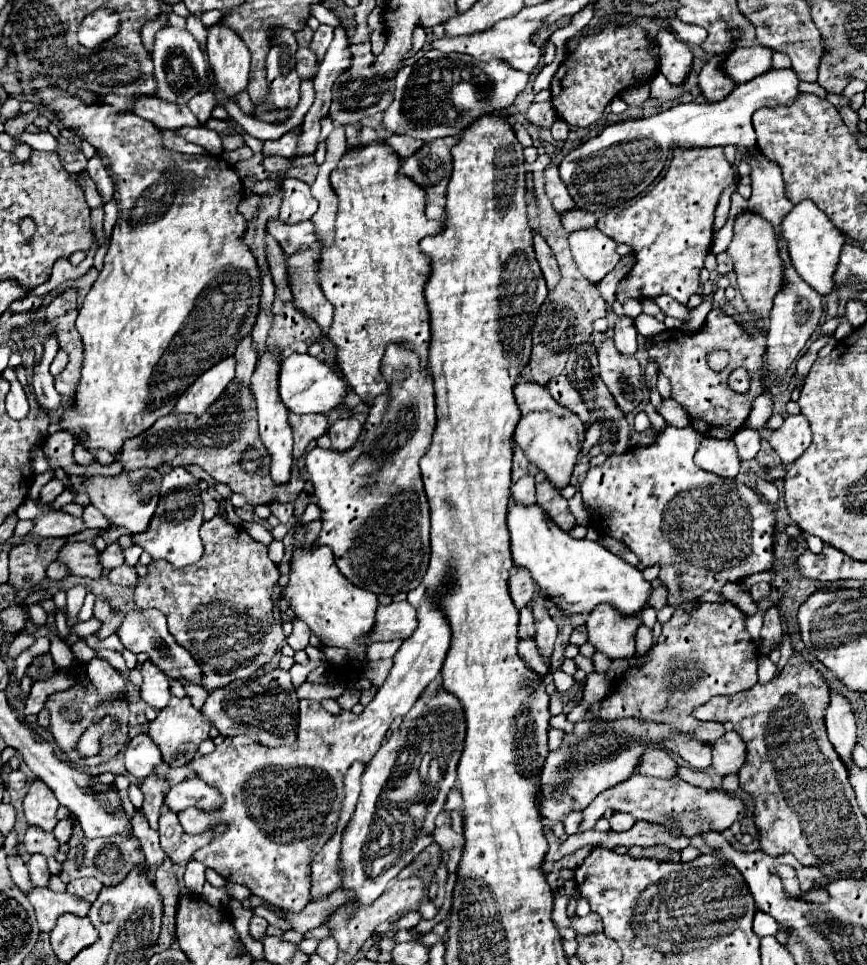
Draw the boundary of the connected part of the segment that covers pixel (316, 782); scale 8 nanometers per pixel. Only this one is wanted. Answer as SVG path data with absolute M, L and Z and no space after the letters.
M423 598L417 620L417 630L401 644L387 680L377 688L375 698L361 714L353 714L351 710L329 714L319 702L301 700L295 746L265 748L247 736L233 736L225 738L211 754L191 760L193 772L221 792L223 806L213 812L199 808L181 810L181 826L187 834L199 834L219 822L229 824L229 830L199 848L193 860L213 868L225 880L247 886L255 896L277 908L289 912L305 908L311 900L311 862L331 840L339 822L345 800L345 772L353 762L361 762L363 766L371 762L391 722L397 716L403 718L417 696L441 672L451 642L449 624L433 598Z

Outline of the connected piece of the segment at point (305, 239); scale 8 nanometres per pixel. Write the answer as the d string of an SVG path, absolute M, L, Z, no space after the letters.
M275 218L275 220L269 220L267 232L279 242L279 246L287 256L293 256L301 248L315 248L317 244L317 236L309 220L297 222L297 224L285 224Z

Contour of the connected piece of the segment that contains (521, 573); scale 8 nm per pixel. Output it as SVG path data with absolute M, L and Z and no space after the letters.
M515 566L511 572L511 578L509 578L509 592L511 592L513 604L517 608L527 606L533 596L533 590L535 590L535 582L531 580L531 574L525 572L525 568Z

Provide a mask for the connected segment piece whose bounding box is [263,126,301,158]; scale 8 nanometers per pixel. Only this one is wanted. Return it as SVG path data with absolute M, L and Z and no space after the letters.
M293 128L291 132L283 134L279 140L267 140L263 146L263 154L271 154L271 156L285 156L291 158L299 146L299 138L301 138L301 128Z

